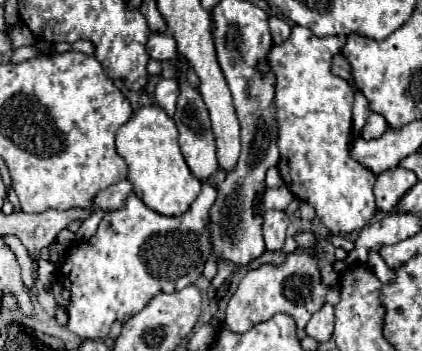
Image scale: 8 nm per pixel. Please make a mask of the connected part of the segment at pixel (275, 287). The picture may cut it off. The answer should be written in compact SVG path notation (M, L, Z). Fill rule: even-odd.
M300 231L294 235L296 239L296 249L286 255L282 265L270 265L264 263L258 269L250 269L244 279L240 281L236 293L232 295L228 309L226 309L226 319L228 327L232 331L248 331L248 327L268 321L276 313L286 313L290 315L296 325L302 329L310 321L310 317L326 303L326 291L328 287L322 281L320 269L318 269L318 259L316 259L316 247L318 239L310 231Z

